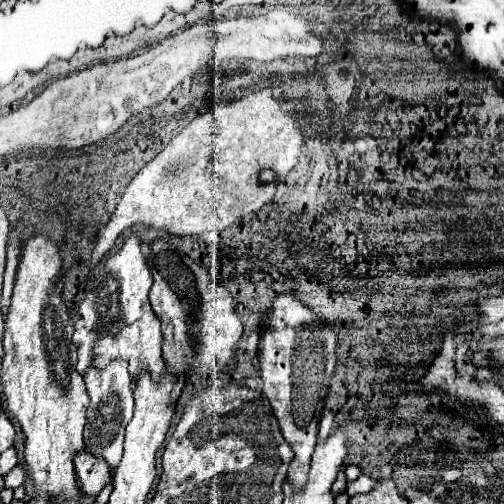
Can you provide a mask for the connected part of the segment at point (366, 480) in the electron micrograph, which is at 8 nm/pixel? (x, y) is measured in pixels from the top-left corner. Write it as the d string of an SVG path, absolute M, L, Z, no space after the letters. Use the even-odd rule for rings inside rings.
M362 474L358 479L347 484L347 494L352 497L356 494L369 492L377 480L367 474Z

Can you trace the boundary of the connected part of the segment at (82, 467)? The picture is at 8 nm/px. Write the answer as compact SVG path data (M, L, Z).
M80 450L74 454L74 468L82 482L86 494L96 496L110 482L110 468L104 464L104 458L96 458L88 450Z

